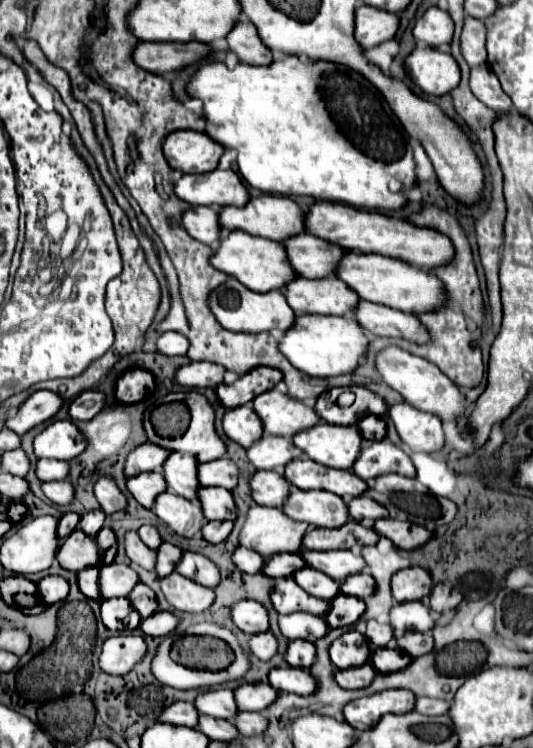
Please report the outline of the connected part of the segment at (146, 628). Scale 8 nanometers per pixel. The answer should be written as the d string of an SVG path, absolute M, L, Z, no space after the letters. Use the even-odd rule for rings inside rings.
M157 611L149 619L143 619L139 629L145 635L151 635L151 637L163 637L163 635L173 633L177 629L177 625L179 625L179 619L173 613L169 613L169 611Z

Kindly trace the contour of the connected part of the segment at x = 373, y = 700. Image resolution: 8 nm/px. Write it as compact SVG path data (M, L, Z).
M383 691L375 693L357 701L351 701L345 705L343 715L349 725L353 725L359 731L373 729L377 721L387 713L409 713L413 711L415 695L411 691Z

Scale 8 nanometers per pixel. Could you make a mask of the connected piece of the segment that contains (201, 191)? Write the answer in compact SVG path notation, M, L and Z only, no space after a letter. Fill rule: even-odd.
M215 169L203 175L179 175L175 179L175 193L191 205L245 205L249 201L247 187L231 169Z

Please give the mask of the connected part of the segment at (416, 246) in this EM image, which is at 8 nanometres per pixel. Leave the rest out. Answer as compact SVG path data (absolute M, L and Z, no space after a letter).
M329 201L315 203L307 211L305 225L311 235L323 237L325 241L337 243L349 251L377 253L377 255L401 259L405 263L411 263L429 271L435 267L447 265L455 255L453 241L449 241L443 233L437 233L435 229L417 227L407 219L395 219L395 217L387 217L375 211L361 211L355 207L341 205L341 203L329 203Z

